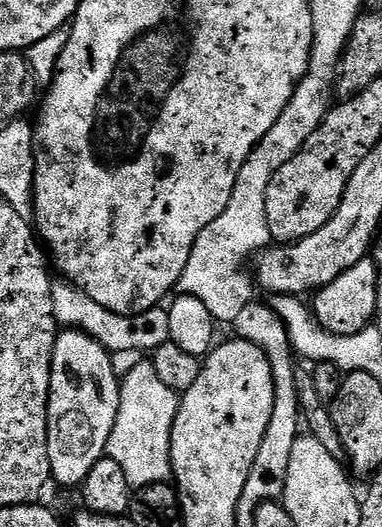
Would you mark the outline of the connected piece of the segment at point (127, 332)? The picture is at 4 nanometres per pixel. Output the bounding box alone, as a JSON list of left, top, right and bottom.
[52,281,170,352]

